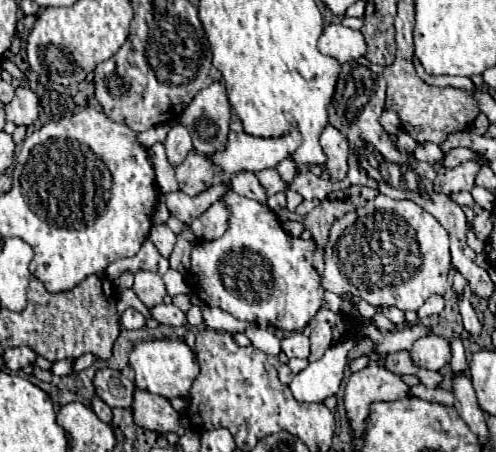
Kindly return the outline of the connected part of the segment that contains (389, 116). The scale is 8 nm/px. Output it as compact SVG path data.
M384 110L382 116L380 116L380 124L382 124L382 128L384 128L388 134L398 134L400 118L398 118L396 112L392 112L392 110Z

